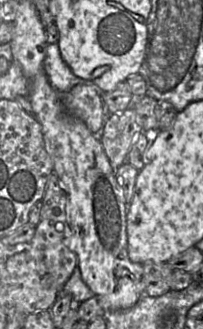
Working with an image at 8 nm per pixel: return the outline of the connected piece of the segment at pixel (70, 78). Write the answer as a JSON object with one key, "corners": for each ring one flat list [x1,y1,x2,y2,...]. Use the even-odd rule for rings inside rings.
{"corners":[[58,42,46,46,44,70,51,86,59,93,66,93,78,84,89,82,76,76,63,61]]}

